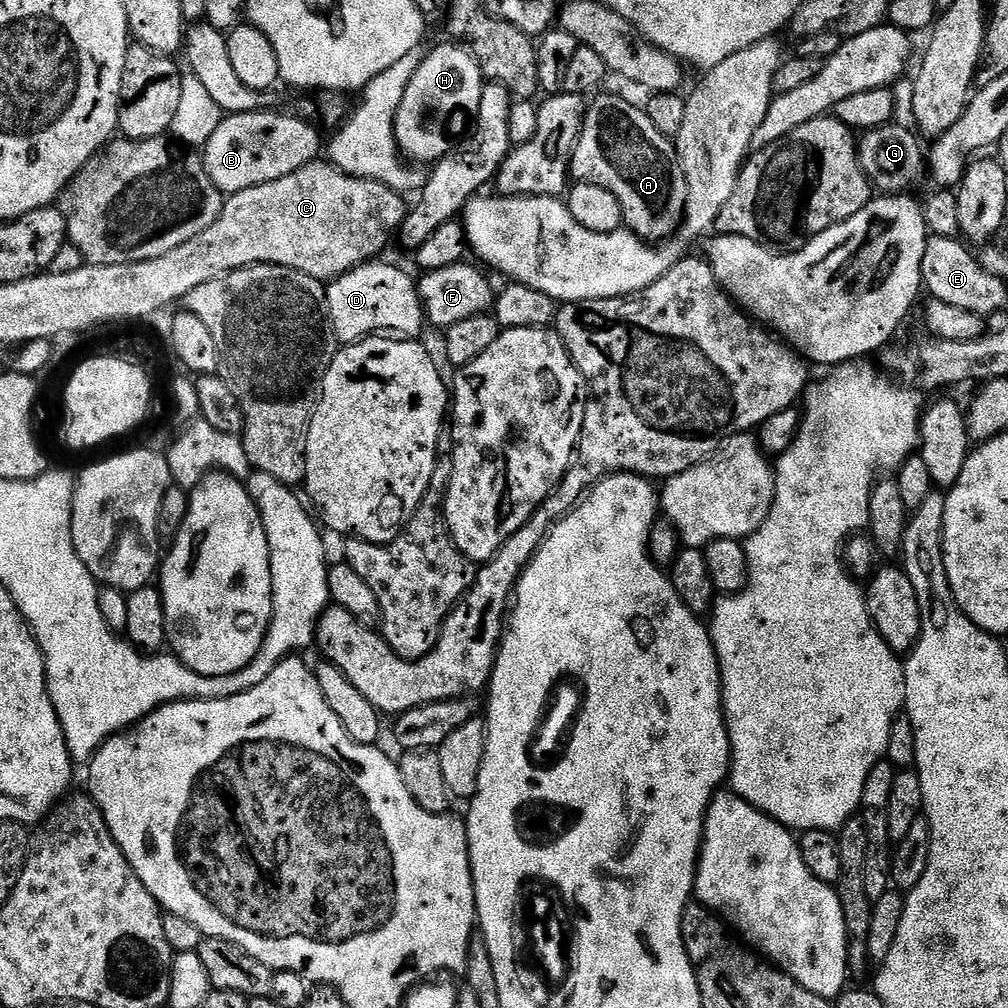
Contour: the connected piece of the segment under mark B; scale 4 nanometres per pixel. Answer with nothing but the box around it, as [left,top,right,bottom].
[202,110,322,194]

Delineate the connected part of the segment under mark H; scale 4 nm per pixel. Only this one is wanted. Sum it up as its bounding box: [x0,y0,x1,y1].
[396,42,486,166]

